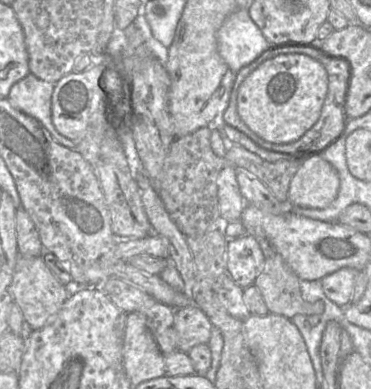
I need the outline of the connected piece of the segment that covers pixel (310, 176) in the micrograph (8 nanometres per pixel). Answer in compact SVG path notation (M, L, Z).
M315 154L302 161L290 181L287 200L290 205L323 209L336 198L339 177L322 155Z

